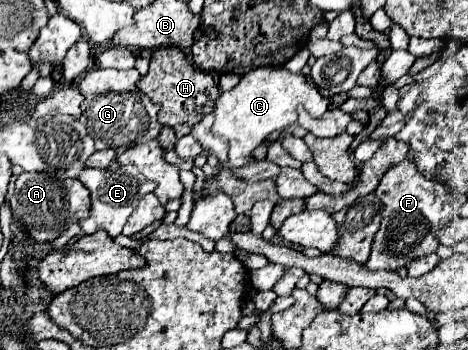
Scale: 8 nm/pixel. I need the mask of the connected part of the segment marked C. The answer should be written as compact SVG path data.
M258 67L242 75L240 83L220 93L214 107L212 133L222 135L230 145L228 167L244 167L252 161L254 149L260 147L272 131L282 131L296 121L296 109L304 107L312 117L322 117L328 109L328 99L320 95L316 85L304 81L302 73L290 73L286 69Z

